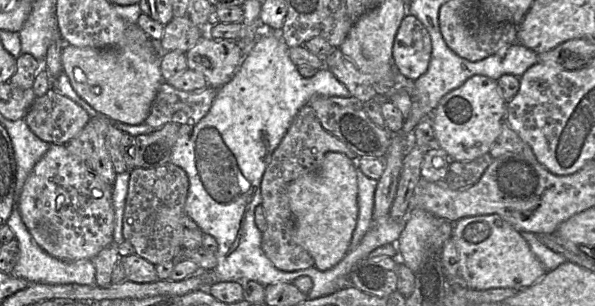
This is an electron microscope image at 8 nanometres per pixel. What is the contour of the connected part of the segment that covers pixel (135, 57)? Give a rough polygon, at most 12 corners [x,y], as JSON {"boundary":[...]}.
{"boundary":[[158,42],[65,44],[63,72],[99,114],[144,123],[163,81]]}

